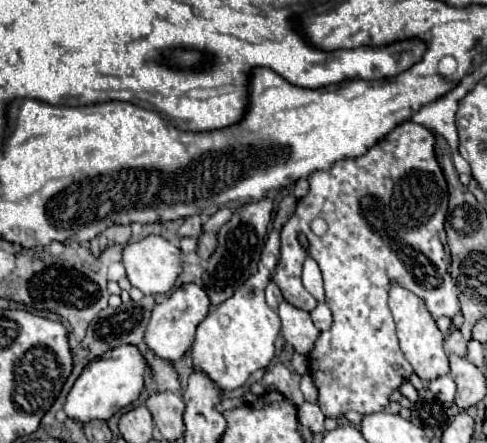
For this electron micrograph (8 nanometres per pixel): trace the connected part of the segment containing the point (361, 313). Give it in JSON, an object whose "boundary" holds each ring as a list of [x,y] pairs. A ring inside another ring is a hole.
{"boundary":[[[406,121],[388,133],[386,139],[378,141],[368,149],[366,155],[356,157],[354,161],[338,161],[330,171],[316,171],[308,177],[310,191],[298,201],[294,215],[286,221],[280,231],[282,255],[272,273],[272,279],[282,289],[282,295],[288,303],[298,309],[314,309],[316,299],[302,285],[302,263],[310,255],[324,277],[324,295],[326,305],[334,315],[334,323],[328,333],[320,333],[314,349],[308,353],[308,369],[314,385],[320,393],[318,405],[326,417],[340,419],[348,411],[358,411],[362,415],[384,411],[390,405],[390,395],[412,375],[412,367],[400,355],[395,323],[388,309],[388,289],[390,281],[396,279],[402,287],[410,289],[422,297],[434,319],[446,315],[454,317],[460,313],[458,287],[450,279],[448,267],[450,257],[446,255],[444,243],[440,241],[438,229],[442,229],[446,211],[448,211],[448,187],[434,153],[434,133],[418,123]],[[314,219],[324,219],[328,231],[322,237],[316,237],[310,231]],[[298,231],[306,233],[310,249],[304,251],[298,243]]]}

